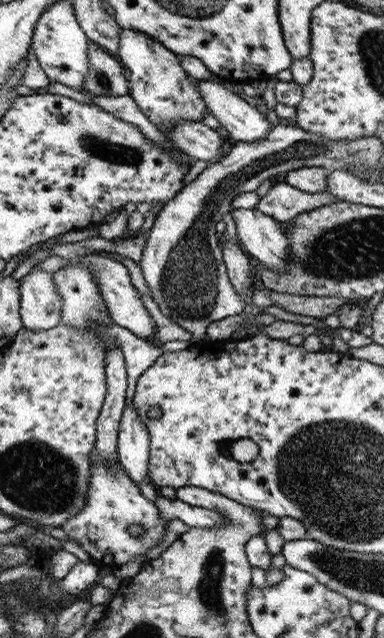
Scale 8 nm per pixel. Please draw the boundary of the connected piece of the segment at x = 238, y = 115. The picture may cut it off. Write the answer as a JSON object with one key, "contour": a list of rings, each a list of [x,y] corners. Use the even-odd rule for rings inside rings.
{"contour":[[[197,80],[196,84],[208,113],[226,129],[228,137],[245,143],[267,135],[270,123],[265,116],[229,89],[224,89],[219,81]]]}

